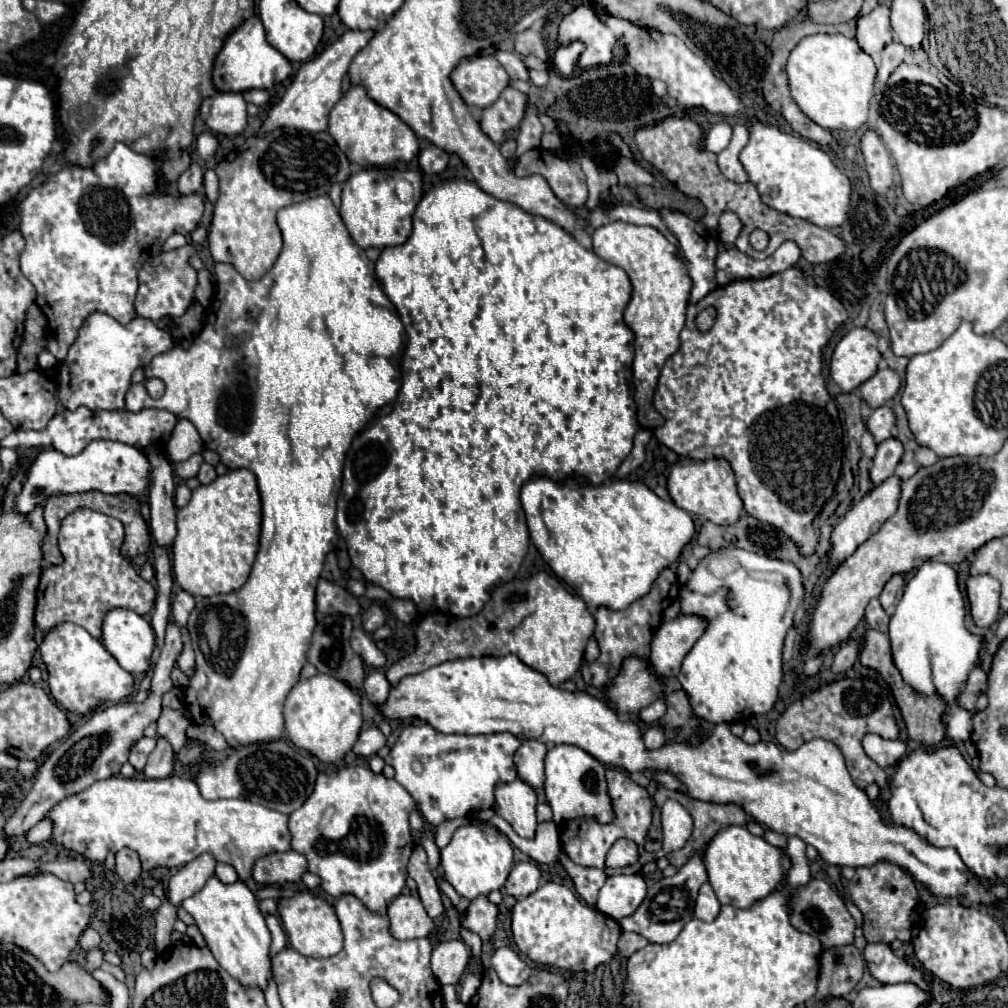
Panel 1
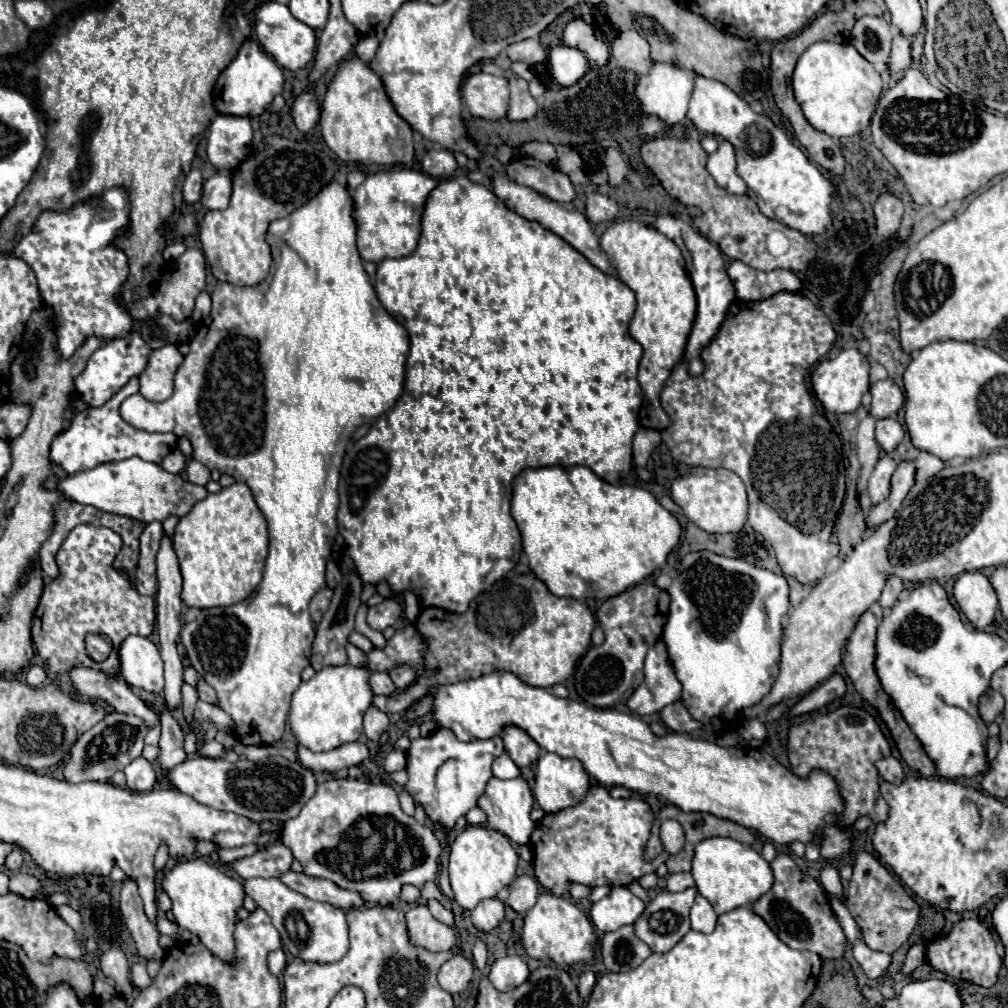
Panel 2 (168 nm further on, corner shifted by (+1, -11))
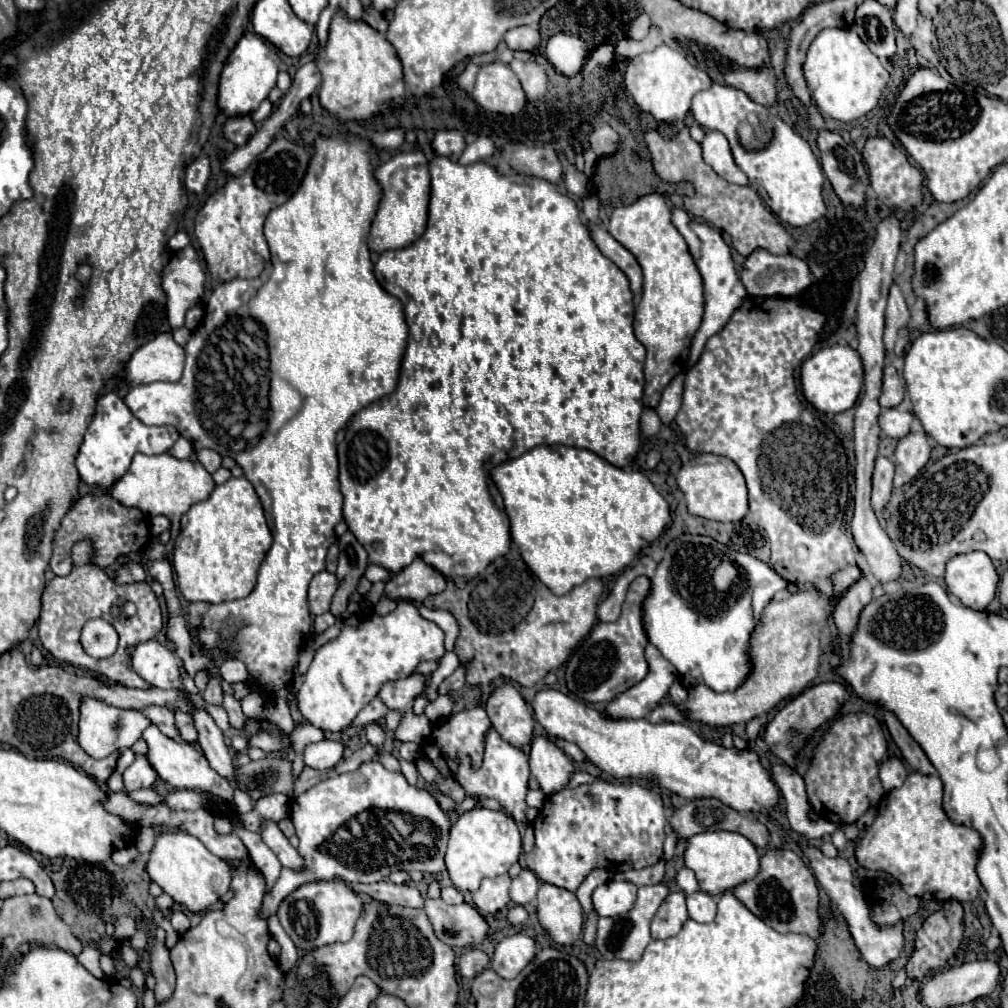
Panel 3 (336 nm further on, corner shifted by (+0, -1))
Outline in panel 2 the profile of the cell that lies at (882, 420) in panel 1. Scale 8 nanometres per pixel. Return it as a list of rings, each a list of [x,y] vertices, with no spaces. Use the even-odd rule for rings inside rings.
[[[884,418],[876,422],[876,440],[886,450],[892,452],[904,438],[904,428],[894,418]]]

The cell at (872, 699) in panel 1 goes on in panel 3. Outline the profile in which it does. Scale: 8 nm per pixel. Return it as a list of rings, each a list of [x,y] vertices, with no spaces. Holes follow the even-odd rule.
[[[857,712],[831,722],[823,740],[817,744],[805,774],[807,796],[813,810],[835,824],[853,824],[869,808],[877,806],[885,790],[879,780],[879,762],[887,752],[887,740],[875,716]],[[817,800],[823,806],[817,806]]]

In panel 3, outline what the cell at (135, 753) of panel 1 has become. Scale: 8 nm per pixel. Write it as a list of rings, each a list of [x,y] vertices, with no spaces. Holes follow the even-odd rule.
[[[137,756],[135,762],[123,774],[123,782],[125,782],[127,792],[137,790],[137,788],[151,788],[155,780],[157,780],[157,772],[149,764],[147,756]]]

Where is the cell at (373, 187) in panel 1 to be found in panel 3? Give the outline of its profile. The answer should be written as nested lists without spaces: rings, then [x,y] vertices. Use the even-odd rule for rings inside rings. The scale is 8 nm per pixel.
[[[399,152],[387,162],[381,162],[373,176],[381,186],[381,202],[377,208],[377,216],[371,224],[369,232],[369,250],[385,252],[395,248],[405,248],[411,242],[419,240],[427,226],[427,202],[429,202],[429,162],[423,152]]]

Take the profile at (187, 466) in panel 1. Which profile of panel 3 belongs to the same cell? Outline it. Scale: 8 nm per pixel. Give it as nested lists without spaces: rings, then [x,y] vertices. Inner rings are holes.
[[[199,450],[199,452],[197,452],[197,460],[199,460],[199,464],[201,464],[209,474],[213,474],[213,472],[221,466],[221,456],[219,456],[217,452],[213,452],[213,450]]]

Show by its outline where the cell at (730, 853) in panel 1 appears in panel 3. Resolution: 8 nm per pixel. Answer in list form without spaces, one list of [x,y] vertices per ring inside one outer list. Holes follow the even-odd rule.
[[[703,832],[687,840],[685,848],[685,866],[691,868],[699,880],[699,888],[713,898],[719,898],[725,892],[735,890],[739,884],[753,880],[761,870],[761,856],[751,840],[737,832]]]

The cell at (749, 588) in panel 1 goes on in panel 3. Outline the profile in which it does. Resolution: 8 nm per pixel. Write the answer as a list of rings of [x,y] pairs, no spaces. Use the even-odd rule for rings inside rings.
[[[685,534],[683,538],[677,538],[667,544],[665,556],[659,562],[655,576],[651,578],[651,594],[647,596],[643,604],[643,626],[649,636],[649,642],[659,648],[659,652],[677,668],[681,678],[689,684],[707,684],[715,692],[731,692],[743,686],[743,678],[751,674],[751,658],[747,658],[747,642],[751,642],[751,630],[755,630],[755,612],[751,604],[751,594],[753,588],[765,582],[769,576],[773,578],[773,570],[753,558],[751,554],[741,554],[735,552],[723,544],[719,544],[713,538],[703,538],[703,536],[693,536]],[[715,556],[717,564],[727,558],[731,564],[737,566],[739,576],[737,576],[737,592],[719,592],[711,584],[711,574],[715,570]]]

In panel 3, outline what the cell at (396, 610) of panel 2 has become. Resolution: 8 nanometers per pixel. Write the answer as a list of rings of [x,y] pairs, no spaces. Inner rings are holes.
[[[417,558],[385,584],[385,596],[391,600],[413,600],[415,604],[423,604],[429,594],[441,594],[443,588],[445,578]]]

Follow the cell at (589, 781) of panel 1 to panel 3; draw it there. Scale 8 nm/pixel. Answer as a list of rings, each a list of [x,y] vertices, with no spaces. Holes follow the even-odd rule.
[[[533,738],[531,742],[531,776],[539,782],[543,794],[555,794],[569,784],[571,774],[575,772],[573,762],[559,750],[549,738]]]

